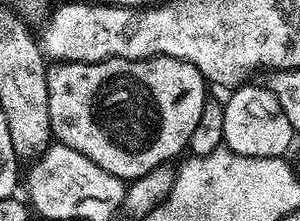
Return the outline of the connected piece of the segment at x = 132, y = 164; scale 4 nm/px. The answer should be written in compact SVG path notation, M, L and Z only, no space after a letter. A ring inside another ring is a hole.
M154 55L152 59L76 63L73 71L75 103L56 102L53 107L53 135L58 142L77 149L77 153L85 153L89 161L124 181L140 178L159 164L170 164L174 155L182 156L188 150L203 107L209 100L209 87L203 74L189 65L189 61Z

